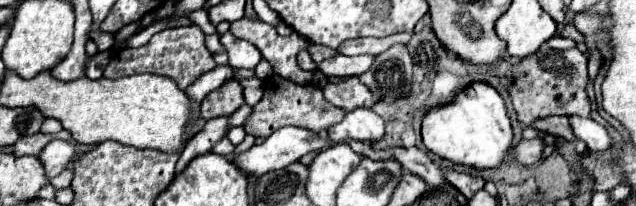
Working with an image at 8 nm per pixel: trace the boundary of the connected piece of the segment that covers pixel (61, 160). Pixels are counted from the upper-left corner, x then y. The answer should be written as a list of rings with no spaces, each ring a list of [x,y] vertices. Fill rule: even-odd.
[[[56,140],[48,146],[44,146],[44,150],[38,154],[38,160],[42,162],[42,166],[46,168],[48,178],[58,176],[74,158],[78,156],[74,144],[64,142],[64,140]]]

